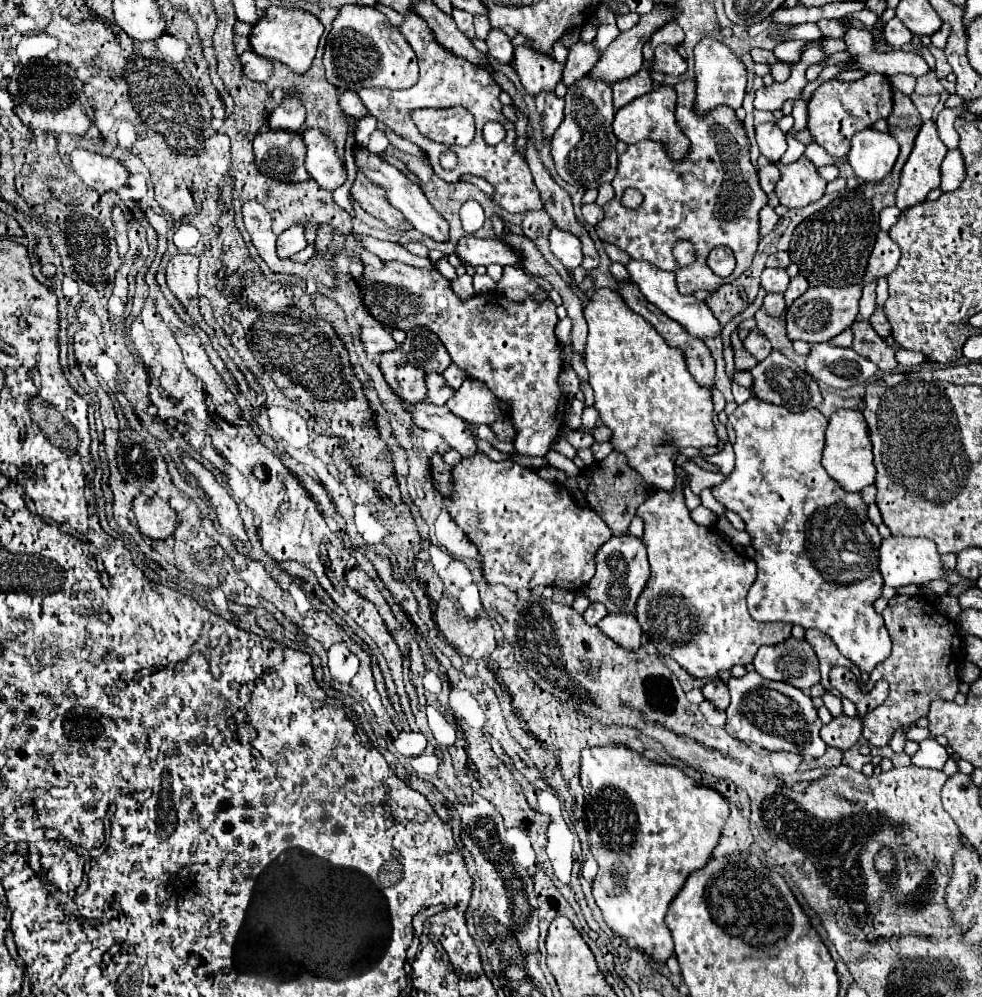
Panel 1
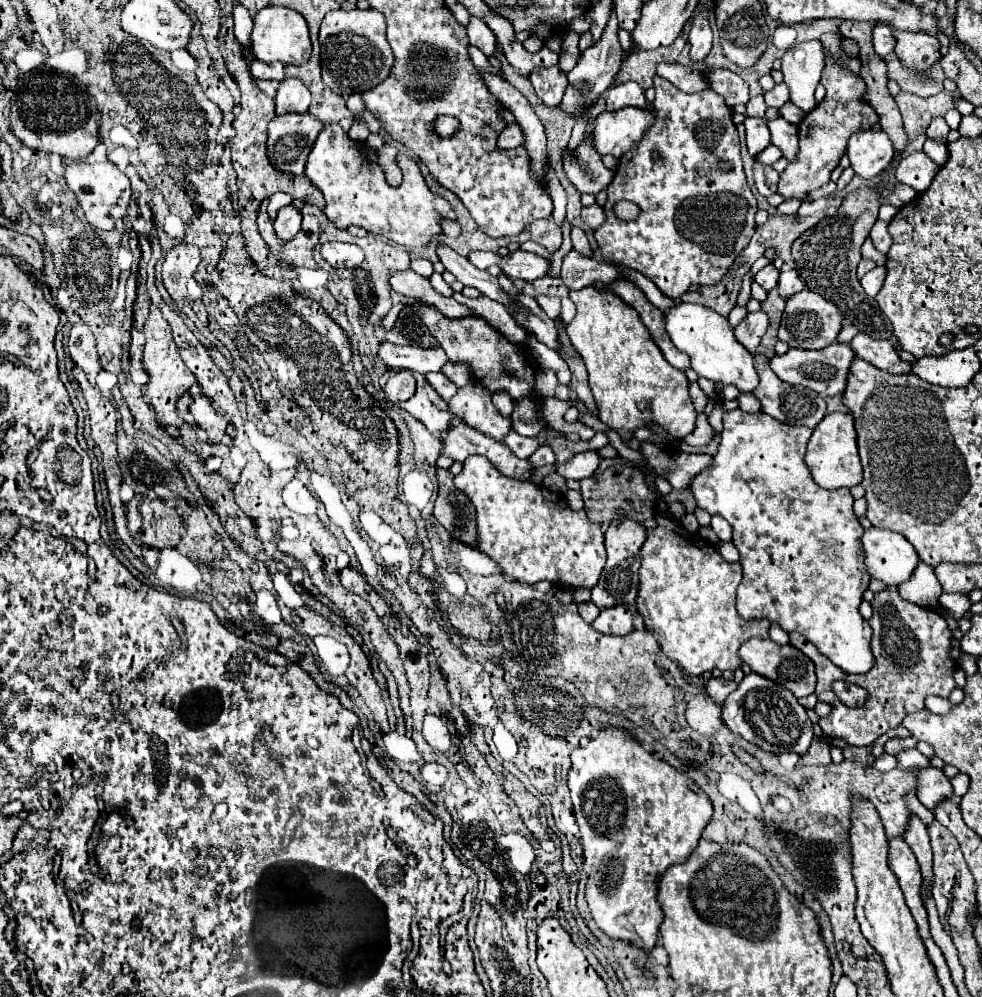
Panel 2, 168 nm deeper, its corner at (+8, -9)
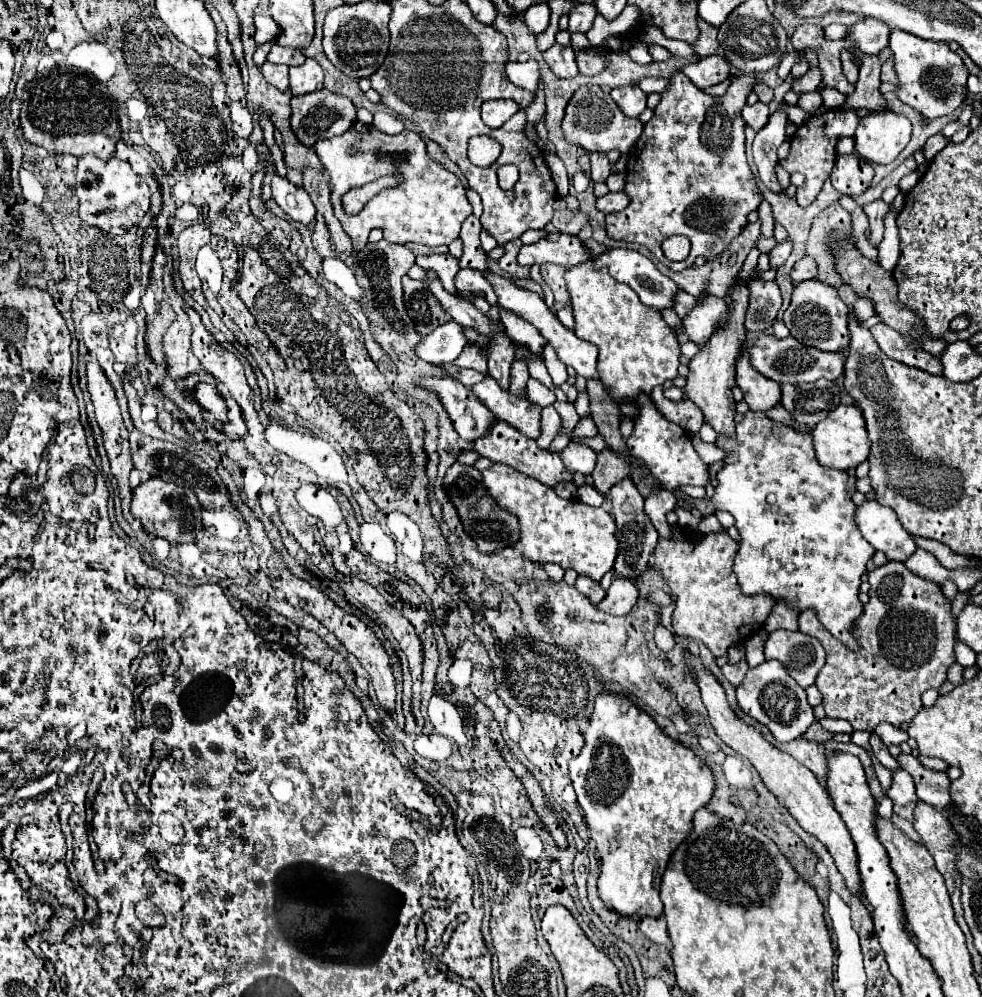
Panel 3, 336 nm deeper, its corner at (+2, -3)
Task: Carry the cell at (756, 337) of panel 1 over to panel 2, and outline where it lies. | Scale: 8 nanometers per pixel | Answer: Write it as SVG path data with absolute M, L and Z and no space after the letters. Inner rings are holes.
M755 311L755 313L749 313L735 329L735 337L737 341L749 351L749 353L757 353L757 347L761 343L761 337L765 335L767 331L767 325L769 325L769 319L763 311Z

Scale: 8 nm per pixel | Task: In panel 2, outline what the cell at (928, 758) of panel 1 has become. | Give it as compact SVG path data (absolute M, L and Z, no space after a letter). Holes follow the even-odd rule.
M903 749L895 755L897 763L901 769L905 771L913 771L913 769L925 769L925 767L931 767L931 759L925 757L923 753L919 753L917 749Z

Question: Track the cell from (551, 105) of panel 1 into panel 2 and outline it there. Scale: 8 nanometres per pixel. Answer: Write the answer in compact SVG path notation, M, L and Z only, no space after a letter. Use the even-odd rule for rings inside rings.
M549 67L549 69L539 69L531 75L531 83L535 89L535 95L543 101L545 107L553 109L559 105L563 97L563 89L567 85L567 75L559 71L559 67Z

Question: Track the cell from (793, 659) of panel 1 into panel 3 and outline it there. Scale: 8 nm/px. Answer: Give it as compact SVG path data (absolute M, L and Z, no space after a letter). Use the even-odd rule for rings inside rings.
M787 629L769 633L765 641L765 657L783 663L789 675L805 689L815 683L817 673L825 665L825 651L817 639Z

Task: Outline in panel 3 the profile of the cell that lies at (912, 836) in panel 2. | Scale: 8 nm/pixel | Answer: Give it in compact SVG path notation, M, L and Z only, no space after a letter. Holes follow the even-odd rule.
M895 769L891 773L893 773L893 779L891 779L891 789L887 791L887 795L893 799L893 811L905 817L907 821L913 821L913 809L917 801L913 779L903 769Z

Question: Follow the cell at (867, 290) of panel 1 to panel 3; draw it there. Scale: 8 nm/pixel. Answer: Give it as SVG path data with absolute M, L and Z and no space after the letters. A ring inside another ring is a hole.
M877 199L873 203L863 205L863 211L865 211L865 215L869 219L869 227L871 227L871 235L867 239L869 239L871 245L877 247L881 243L881 239L883 239L883 231L885 231L883 219L885 219L885 215L889 211L889 205L883 199Z

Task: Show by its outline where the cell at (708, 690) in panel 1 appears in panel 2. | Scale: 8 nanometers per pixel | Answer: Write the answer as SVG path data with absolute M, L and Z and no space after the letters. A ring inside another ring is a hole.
M719 677L719 679L709 679L709 683L707 683L707 695L715 701L715 703L723 703L725 701L725 697L733 691L737 687L737 683L731 679L731 681L727 681L727 679L723 679L723 677Z

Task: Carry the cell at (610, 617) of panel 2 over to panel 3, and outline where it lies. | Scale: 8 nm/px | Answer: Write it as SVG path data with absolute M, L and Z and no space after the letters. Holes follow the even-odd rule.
M615 579L613 585L607 589L605 599L597 607L611 615L627 615L637 603L637 597L639 591L633 579Z

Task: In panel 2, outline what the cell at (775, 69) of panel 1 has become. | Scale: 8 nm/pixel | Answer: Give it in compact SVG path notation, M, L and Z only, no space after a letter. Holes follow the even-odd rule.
M787 101L787 103L779 109L779 115L781 115L783 119L787 119L787 121L795 123L795 125L805 117L805 113L803 113L799 107L795 107L791 101Z

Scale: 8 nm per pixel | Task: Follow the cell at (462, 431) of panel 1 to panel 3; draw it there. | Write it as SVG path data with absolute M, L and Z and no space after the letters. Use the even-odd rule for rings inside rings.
M497 421L493 423L491 431L487 437L481 437L473 443L473 449L481 455L481 457L487 457L495 463L503 463L503 465L509 465L509 467L515 467L517 471L529 475L529 477L535 477L539 479L541 483L549 485L549 487L555 487L559 483L565 483L565 481L571 481L573 479L573 471L569 471L559 453L553 453L549 449L541 449L533 439L527 439L521 431L515 431L515 427L511 427L509 423L503 423L503 421Z

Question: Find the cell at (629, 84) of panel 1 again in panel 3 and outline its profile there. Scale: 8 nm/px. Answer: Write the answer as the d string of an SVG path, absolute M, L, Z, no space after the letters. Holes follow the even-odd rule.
M633 85L615 87L611 91L611 97L619 105L623 115L627 117L639 117L643 109L647 107L647 95L639 87L633 87Z

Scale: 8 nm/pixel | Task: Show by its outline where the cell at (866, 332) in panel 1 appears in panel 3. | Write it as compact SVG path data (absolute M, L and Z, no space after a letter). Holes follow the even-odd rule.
M879 323L875 327L871 327L871 333L875 337L875 341L879 343L879 347L883 349L883 353L899 363L917 367L921 371L927 371L931 375L941 375L941 363L935 355L929 355L927 351L921 349L913 349L903 335L899 335L895 329L887 327L885 323Z

